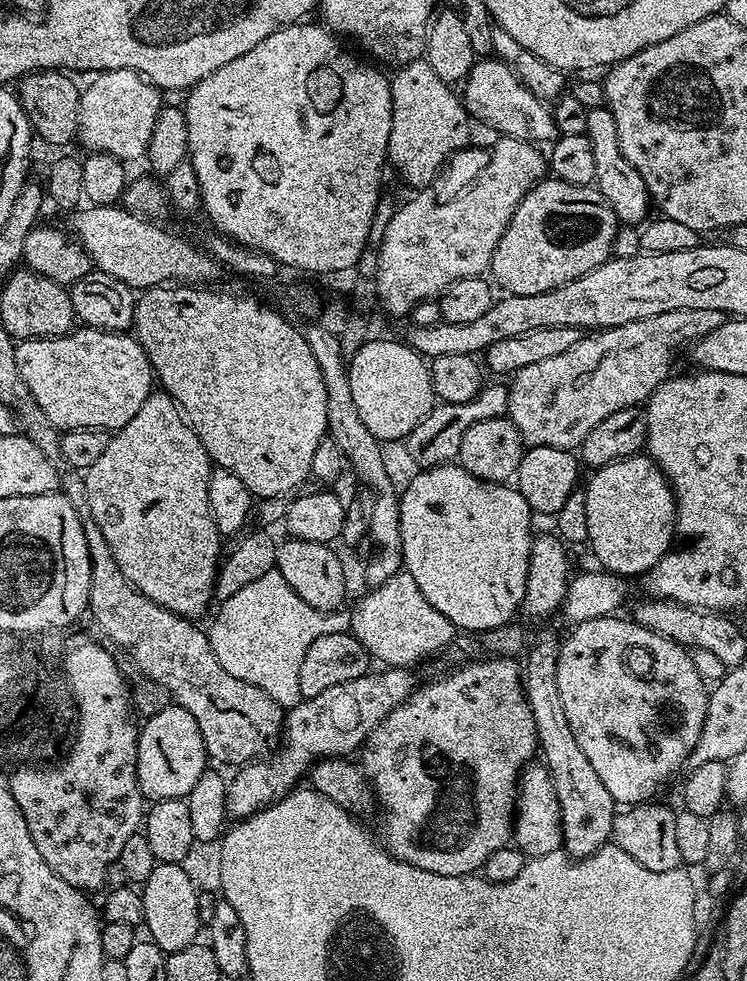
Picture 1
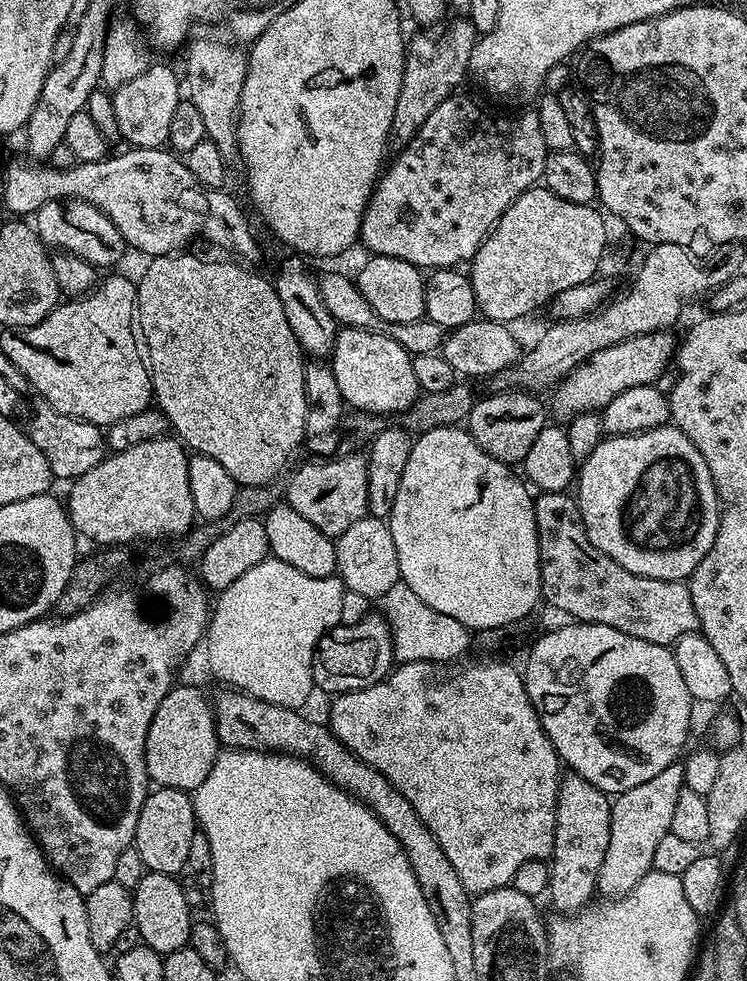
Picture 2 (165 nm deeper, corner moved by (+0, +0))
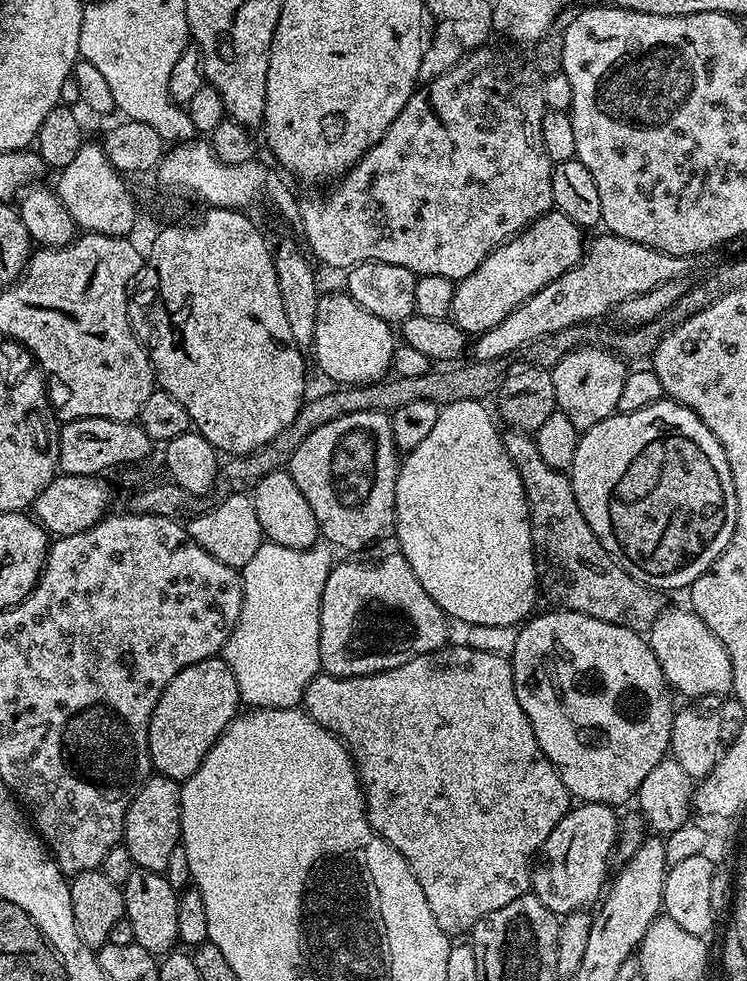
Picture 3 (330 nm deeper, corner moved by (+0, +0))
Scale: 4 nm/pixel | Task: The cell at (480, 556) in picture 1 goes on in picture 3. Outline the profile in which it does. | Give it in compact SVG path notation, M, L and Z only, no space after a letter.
M478 400L454 401L445 403L438 414L438 422L430 429L430 434L414 450L407 453L400 461L400 472L396 476L396 530L394 540L400 543L399 555L410 562L410 570L422 582L422 590L438 602L444 615L453 621L461 620L464 624L477 624L480 628L508 628L519 625L533 615L532 603L538 600L538 581L536 578L536 554L532 551L530 518L528 517L528 496L524 493L522 478L506 454L504 437L501 429L496 429L497 421L493 413L484 409L485 405Z

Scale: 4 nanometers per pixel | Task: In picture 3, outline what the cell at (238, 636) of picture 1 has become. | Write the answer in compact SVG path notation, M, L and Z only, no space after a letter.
M265 542L258 554L246 562L242 570L242 610L222 649L222 659L230 666L234 682L238 682L240 698L245 705L252 708L297 707L303 701L308 683L321 675L320 603L328 572L334 563L331 551L333 549L324 542L317 542L313 548L306 550L290 550L290 546Z

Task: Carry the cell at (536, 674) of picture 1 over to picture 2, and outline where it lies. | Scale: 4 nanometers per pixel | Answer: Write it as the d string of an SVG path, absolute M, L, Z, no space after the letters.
M574 771L561 775L547 891L547 895L552 896L557 913L578 912L588 907L597 895L598 870L602 870L602 858L606 858L606 846L610 846L611 817L612 800L609 793L598 790L598 786L586 782L586 778Z

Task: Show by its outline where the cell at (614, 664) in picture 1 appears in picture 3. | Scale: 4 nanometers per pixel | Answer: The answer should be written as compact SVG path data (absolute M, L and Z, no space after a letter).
M548 610L552 612L544 612L533 615L531 618L523 621L519 625L518 631L520 633L516 636L516 641L512 644L512 652L510 651L510 659L512 662L512 673L514 674L514 690L516 691L516 697L518 702L522 706L522 710L526 714L526 718L530 718L530 726L534 730L534 738L538 738L538 746L542 746L542 754L546 754L546 758L553 766L558 770L558 774L562 778L562 782L566 786L566 790L577 801L587 802L589 804L606 804L609 806L621 806L633 799L636 795L636 791L642 786L642 778L646 778L646 774L650 774L650 770L654 770L654 766L658 766L658 762L665 759L669 755L670 749L668 743L670 742L670 730L672 729L672 717L674 715L674 707L672 708L672 696L673 693L668 687L668 680L662 674L662 666L658 666L658 658L654 658L654 650L648 645L647 639L641 633L630 630L626 626L614 626L614 622L602 622L598 618L590 618L590 614L582 614L581 612L566 612L563 610Z

